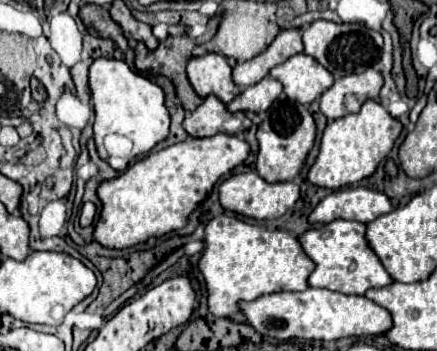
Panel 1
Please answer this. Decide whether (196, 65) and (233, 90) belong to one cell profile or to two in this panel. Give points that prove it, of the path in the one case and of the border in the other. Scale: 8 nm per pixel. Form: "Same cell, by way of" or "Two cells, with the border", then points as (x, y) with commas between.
Same cell, by way of (217, 75)

